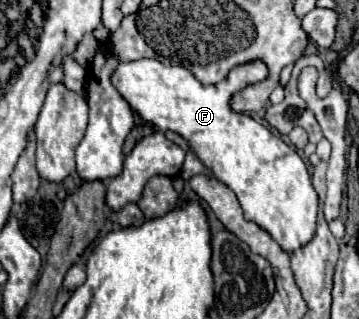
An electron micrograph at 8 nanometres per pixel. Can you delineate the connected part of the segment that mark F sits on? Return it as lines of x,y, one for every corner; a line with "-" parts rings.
144,58
136,62
120,62
116,70
112,72
110,80
112,80
112,86
118,90
118,94
128,102
132,112
136,112
144,122
154,124
158,130
178,132
184,140
188,140
194,154
214,174
214,178
226,184
236,194
244,210
244,218
258,224
280,244
284,252
292,254
294,250
306,246
316,234
318,194
312,188
306,164
296,154
296,150
288,146
284,140
280,140
278,136
274,136
270,128
230,108
232,94
236,94
240,88
246,88
248,84
264,80
266,76
268,76
266,64
260,64
260,60
256,60
252,64
236,66
222,82
214,86
202,86
184,66
166,66
166,64
160,64
158,60

